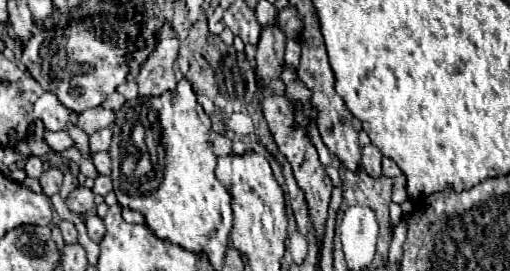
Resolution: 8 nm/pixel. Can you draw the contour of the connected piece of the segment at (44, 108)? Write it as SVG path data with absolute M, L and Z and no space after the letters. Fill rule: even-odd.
M51 92L41 94L33 110L35 118L39 118L47 130L65 130L69 124L69 110Z

